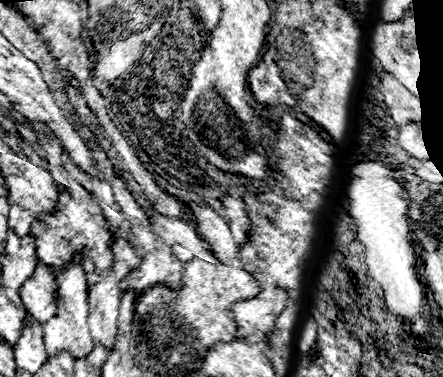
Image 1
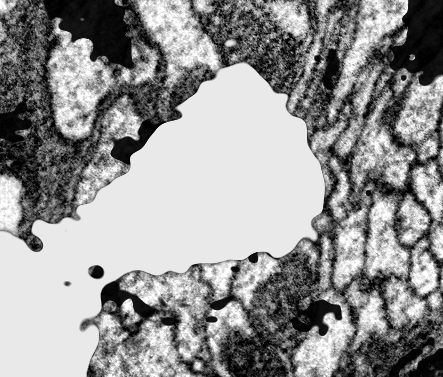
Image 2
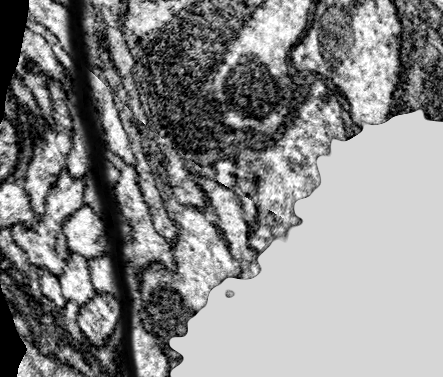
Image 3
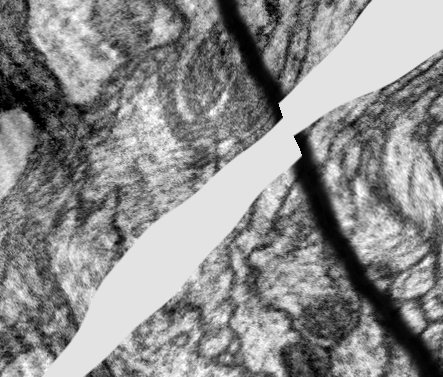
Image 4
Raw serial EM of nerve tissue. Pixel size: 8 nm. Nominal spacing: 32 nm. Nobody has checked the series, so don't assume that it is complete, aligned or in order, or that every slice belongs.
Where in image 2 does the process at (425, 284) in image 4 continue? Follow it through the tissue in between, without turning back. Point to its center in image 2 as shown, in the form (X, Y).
(414, 222)

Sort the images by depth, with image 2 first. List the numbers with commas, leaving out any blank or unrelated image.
2, 1, 3, 4

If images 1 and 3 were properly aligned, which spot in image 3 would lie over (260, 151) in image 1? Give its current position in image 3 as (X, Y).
(284, 111)

